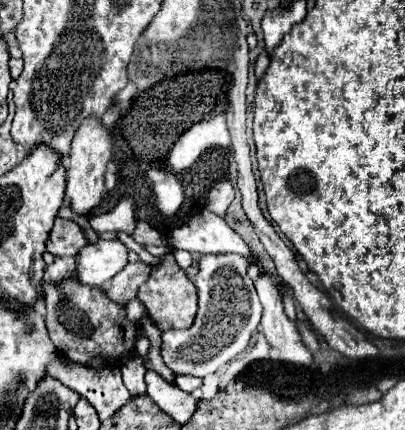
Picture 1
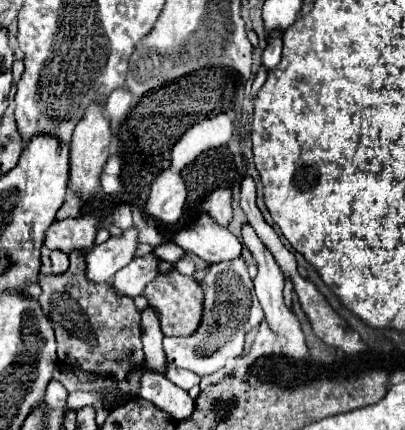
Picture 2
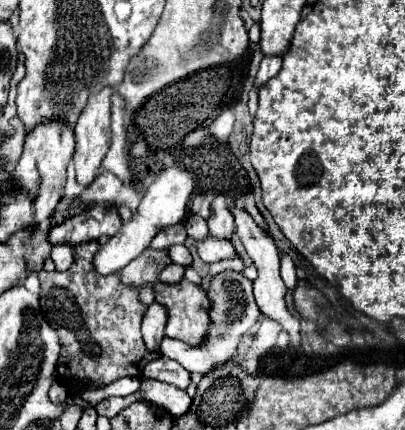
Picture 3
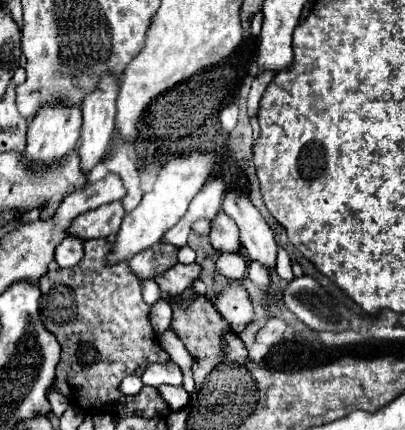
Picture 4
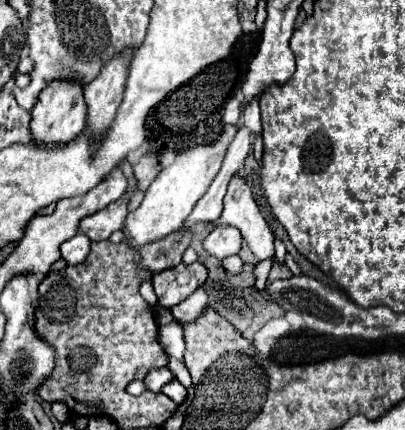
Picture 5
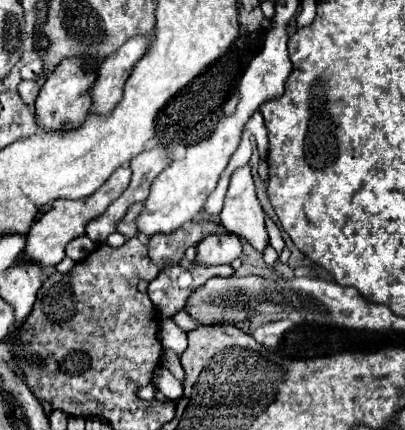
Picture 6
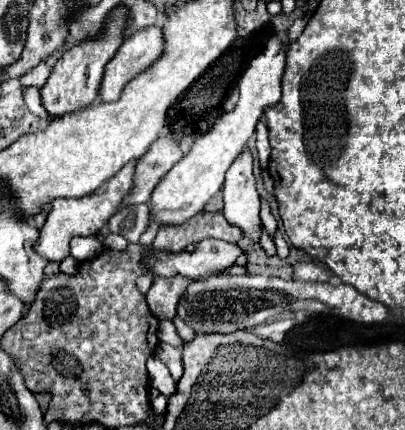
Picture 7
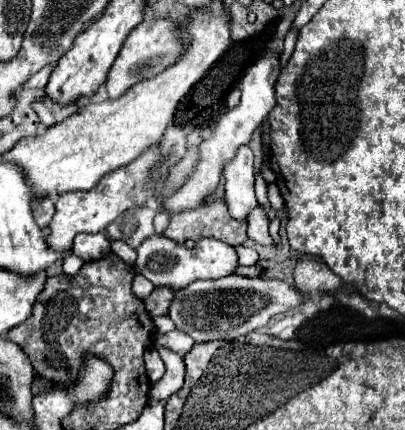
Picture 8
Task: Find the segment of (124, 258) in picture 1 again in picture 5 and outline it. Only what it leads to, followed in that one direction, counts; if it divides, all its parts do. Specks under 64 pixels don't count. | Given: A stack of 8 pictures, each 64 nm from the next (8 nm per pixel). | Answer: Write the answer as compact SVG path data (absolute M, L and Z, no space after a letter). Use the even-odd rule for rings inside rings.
M224 126L222 136L214 144L196 146L196 148L190 148L190 150L178 154L176 160L168 168L158 172L158 176L146 190L142 204L134 212L130 212L124 220L124 230L122 230L124 242L128 242L130 248L138 250L144 244L160 240L182 226L186 216L192 212L194 204L204 196L210 182L216 178L216 174L222 166L224 154L226 154L230 142L234 140L234 136L236 136L236 126Z

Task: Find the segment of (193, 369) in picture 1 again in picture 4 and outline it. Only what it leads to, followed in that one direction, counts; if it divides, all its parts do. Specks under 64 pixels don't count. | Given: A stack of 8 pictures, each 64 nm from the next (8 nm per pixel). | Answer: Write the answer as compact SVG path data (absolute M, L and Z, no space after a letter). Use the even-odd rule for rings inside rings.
M228 280L228 284L216 296L216 310L226 320L232 334L246 328L254 320L252 300L242 282ZM166 330L166 332L158 338L158 342L160 342L160 346L168 352L168 356L170 356L182 370L190 370L192 364L196 362L196 356L192 356L192 354L184 348L182 340L180 340L172 330Z

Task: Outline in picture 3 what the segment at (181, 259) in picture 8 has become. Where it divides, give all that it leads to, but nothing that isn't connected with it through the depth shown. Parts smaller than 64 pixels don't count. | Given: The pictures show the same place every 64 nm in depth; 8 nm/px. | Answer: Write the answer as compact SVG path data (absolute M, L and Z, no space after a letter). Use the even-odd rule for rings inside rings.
M216 194L210 206L210 218L208 218L210 234L212 236L222 236L222 238L232 238L234 234L234 216L228 206L228 198L224 194Z

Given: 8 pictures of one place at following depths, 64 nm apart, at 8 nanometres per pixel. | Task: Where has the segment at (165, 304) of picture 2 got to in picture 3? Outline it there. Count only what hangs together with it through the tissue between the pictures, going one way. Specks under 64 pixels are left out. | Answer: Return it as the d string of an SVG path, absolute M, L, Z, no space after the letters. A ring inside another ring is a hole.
M180 280L178 284L156 282L154 284L154 300L168 310L168 322L166 322L166 330L164 330L166 336L188 342L188 344L200 344L206 338L206 330L210 326L210 316L208 316L210 302L208 302L202 286L192 284L188 280Z

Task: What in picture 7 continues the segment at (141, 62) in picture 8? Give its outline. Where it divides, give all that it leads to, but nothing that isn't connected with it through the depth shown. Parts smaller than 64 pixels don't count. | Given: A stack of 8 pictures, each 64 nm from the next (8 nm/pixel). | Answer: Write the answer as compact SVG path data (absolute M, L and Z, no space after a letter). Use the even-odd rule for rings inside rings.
M150 26L126 38L122 46L116 50L116 56L104 68L104 76L100 82L100 100L118 100L122 88L132 80L132 76L146 70L156 58L160 58L162 48L164 38L162 28L158 26Z

